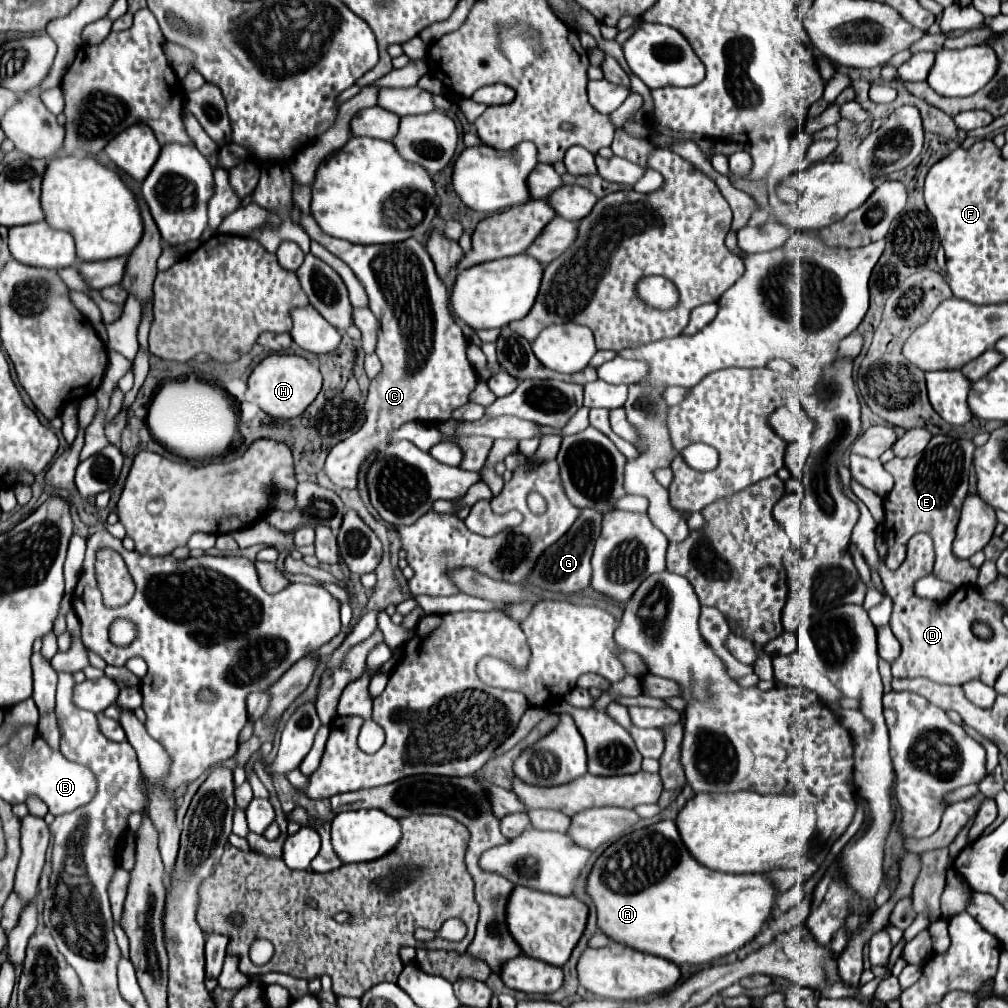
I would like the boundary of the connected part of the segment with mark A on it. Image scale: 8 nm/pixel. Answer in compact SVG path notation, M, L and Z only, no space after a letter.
M661 820L657 824L651 824L647 828L641 828L633 834L627 834L623 840L611 844L599 858L597 862L593 864L589 876L587 876L587 884L585 884L585 892L589 894L589 898L593 900L595 908L597 908L597 928L599 932L603 932L609 940L613 942L621 942L633 950L639 950L639 952L645 952L645 954L657 954L673 964L691 964L691 966L701 966L701 964L707 964L707 962L713 962L721 956L727 956L729 952L741 948L743 944L747 944L749 940L753 940L753 936L757 936L757 932L763 928L763 924L771 918L771 906L777 898L777 892L775 888L771 886L771 882L763 876L763 874L725 874L725 872L715 872L715 870L709 870L709 868L703 868L689 852L687 848L683 846L681 838L679 838L679 832L677 832L677 826L673 820Z

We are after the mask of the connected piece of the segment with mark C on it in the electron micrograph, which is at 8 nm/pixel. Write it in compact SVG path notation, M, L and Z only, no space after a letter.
M301 214L299 224L311 240L325 246L355 272L369 294L369 308L379 320L377 356L383 362L383 370L371 380L363 408L365 422L359 432L331 448L325 462L325 472L337 486L357 488L361 464L383 444L389 444L393 430L411 420L429 424L449 420L453 410L469 402L469 392L477 386L477 372L467 360L467 340L461 326L449 310L447 288L437 276L427 250L415 238L397 244L357 246L327 236L313 216Z

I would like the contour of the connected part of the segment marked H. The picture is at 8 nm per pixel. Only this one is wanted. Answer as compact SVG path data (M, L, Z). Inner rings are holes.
M271 354L263 358L249 374L245 400L255 402L263 412L267 412L273 418L295 418L309 406L309 402L313 402L319 390L321 372L315 366L311 366L305 358L295 354Z

